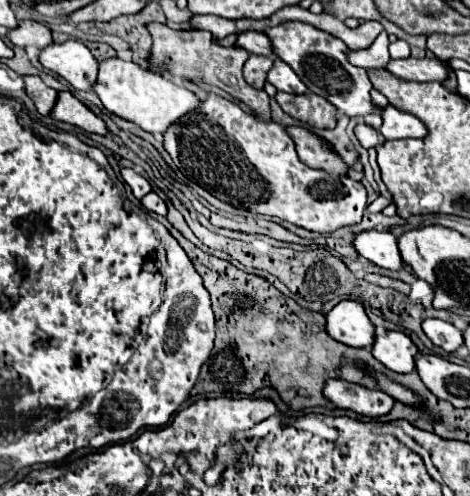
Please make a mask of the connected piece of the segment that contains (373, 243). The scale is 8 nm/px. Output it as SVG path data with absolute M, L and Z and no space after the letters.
M364 230L352 236L352 246L356 252L370 260L372 264L386 268L386 270L400 270L404 266L402 256L398 252L396 236L392 236L388 230Z

